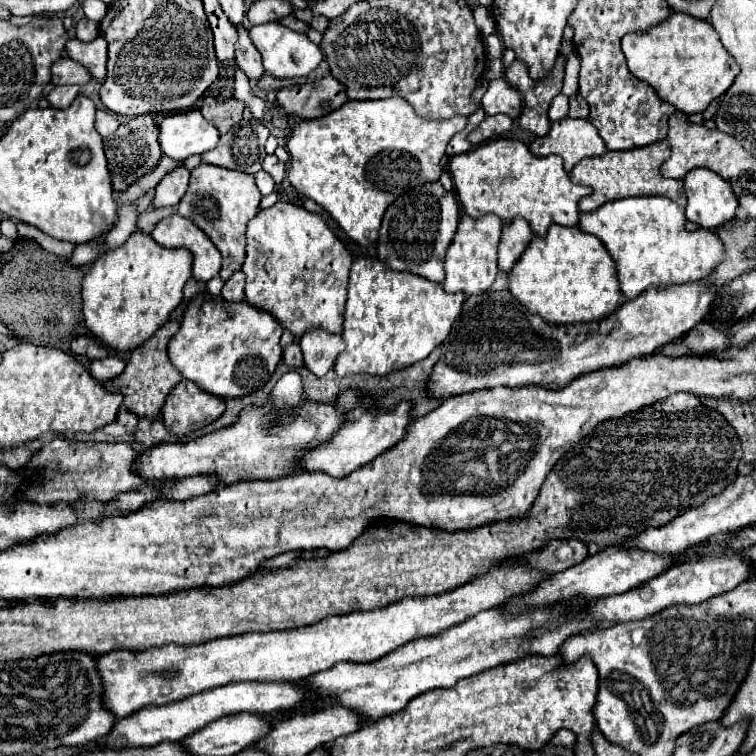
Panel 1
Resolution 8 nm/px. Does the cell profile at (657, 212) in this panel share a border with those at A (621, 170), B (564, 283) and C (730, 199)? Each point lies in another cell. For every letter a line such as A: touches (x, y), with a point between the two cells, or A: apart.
A: touches (636, 196)
B: touches (609, 256)
C: touches (707, 228)

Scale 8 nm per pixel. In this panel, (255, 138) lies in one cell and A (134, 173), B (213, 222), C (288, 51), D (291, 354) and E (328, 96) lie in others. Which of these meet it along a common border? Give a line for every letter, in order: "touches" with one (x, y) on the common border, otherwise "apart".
A: apart
B: touches (228, 168)
C: apart
D: apart
E: apart

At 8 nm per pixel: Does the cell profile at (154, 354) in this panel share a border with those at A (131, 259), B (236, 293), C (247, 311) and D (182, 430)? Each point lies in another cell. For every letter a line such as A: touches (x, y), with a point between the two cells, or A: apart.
A: touches (151, 335)
B: apart
C: touches (168, 354)
D: touches (167, 395)

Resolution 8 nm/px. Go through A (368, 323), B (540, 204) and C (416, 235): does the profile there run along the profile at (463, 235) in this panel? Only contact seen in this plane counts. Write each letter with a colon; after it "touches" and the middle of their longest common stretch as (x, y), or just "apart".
A: touches (452, 292)
B: touches (483, 214)
C: touches (448, 246)

